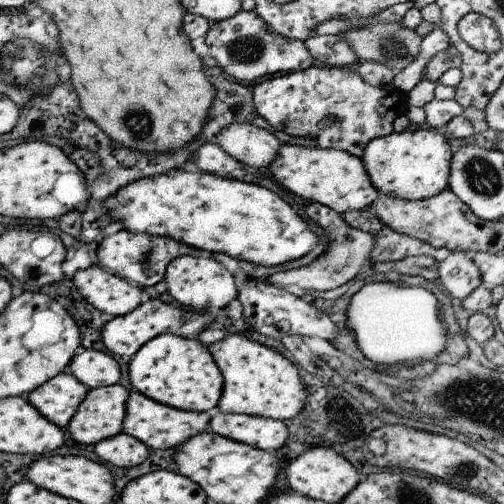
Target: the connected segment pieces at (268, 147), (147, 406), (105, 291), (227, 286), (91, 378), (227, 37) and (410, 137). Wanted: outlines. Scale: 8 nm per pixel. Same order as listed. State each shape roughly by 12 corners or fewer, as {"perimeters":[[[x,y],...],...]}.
{"perimeters":[[[244,122],[217,140],[250,167],[269,167],[281,153],[274,134]],[[130,391],[122,427],[152,451],[210,430],[219,412]],[[99,264],[73,275],[101,313],[136,309],[142,289]],[[178,257],[166,293],[194,311],[222,311],[239,294],[211,258]],[[83,349],[68,372],[90,389],[122,374],[111,353]],[[255,11],[213,23],[206,45],[247,85],[314,66],[304,41]],[[427,126],[374,138],[362,162],[380,195],[448,188],[449,140]]]}

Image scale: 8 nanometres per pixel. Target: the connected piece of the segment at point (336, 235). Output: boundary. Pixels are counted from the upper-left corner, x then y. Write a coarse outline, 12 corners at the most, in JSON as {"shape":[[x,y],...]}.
{"shape":[[312,202],[307,218],[330,239],[323,258],[268,281],[306,292],[352,280],[374,249],[375,235]]}

